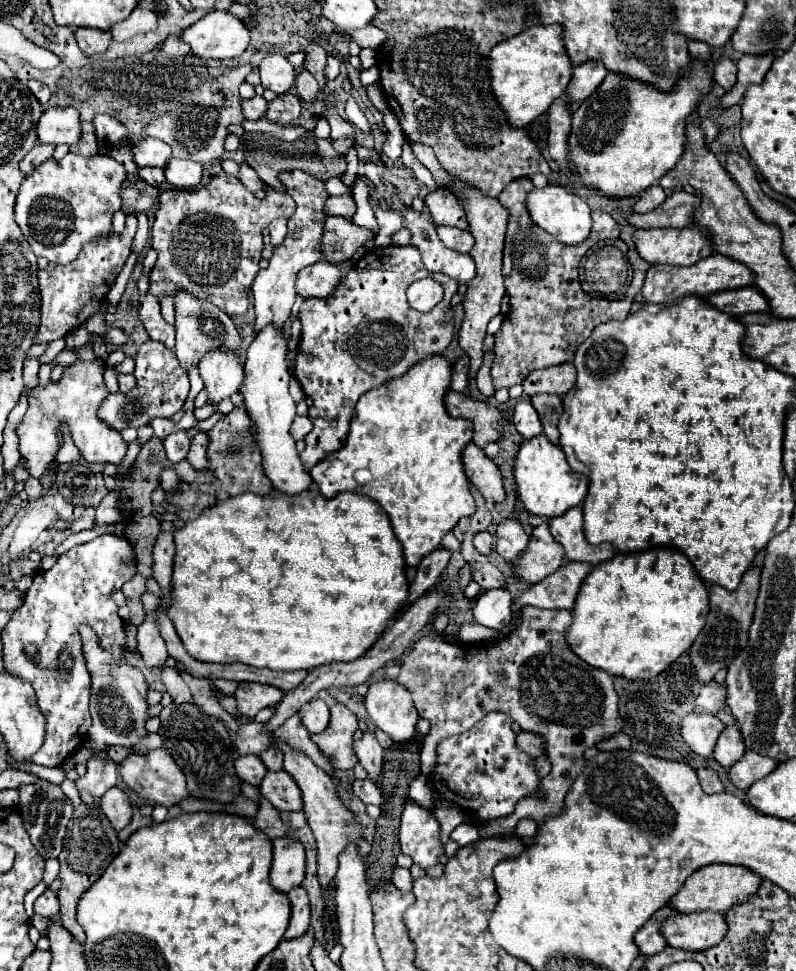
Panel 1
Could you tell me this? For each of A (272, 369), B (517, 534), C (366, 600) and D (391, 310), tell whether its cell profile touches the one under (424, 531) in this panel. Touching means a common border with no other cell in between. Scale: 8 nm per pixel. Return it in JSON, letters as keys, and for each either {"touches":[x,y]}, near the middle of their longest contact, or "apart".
{"A":{"touches":[312,477]},"B":"apart","C":{"touches":[380,507]},"D":{"touches":[360,397]}}

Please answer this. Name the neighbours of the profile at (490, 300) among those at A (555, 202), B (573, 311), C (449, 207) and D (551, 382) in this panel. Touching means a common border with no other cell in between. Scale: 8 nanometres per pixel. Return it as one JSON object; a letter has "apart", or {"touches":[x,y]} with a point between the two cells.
{"A":"apart","B":{"touches":[504,242]},"C":{"touches":[462,208]},"D":"apart"}

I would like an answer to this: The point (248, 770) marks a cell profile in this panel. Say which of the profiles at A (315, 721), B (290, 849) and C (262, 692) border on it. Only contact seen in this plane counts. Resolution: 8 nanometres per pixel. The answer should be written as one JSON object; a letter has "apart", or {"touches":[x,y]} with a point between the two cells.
{"A":"apart","B":"apart","C":"apart"}

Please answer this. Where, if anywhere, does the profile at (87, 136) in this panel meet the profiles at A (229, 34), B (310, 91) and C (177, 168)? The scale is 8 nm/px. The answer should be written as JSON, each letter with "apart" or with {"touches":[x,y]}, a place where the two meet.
{"A":"apart","B":"apart","C":"apart"}

